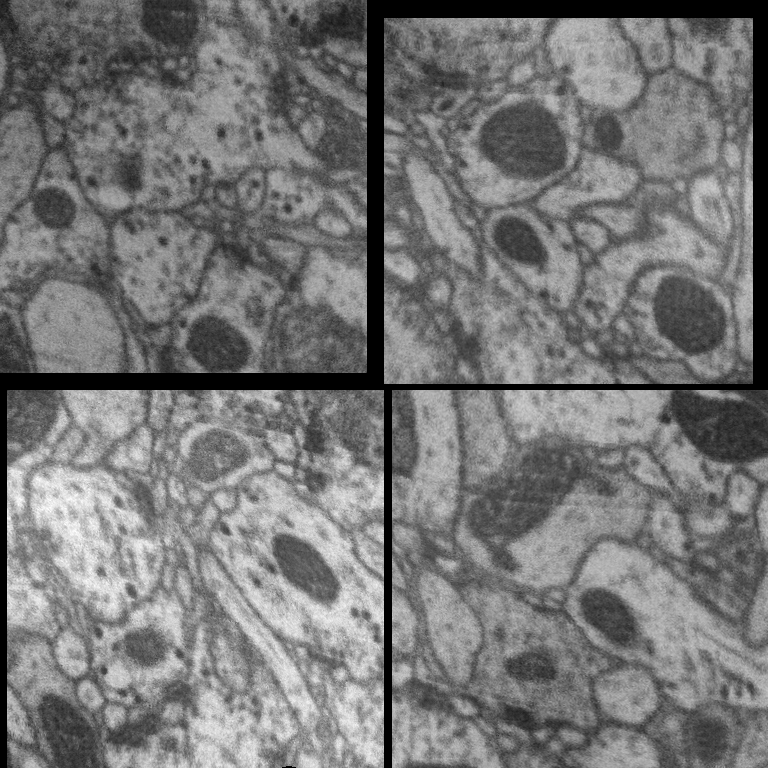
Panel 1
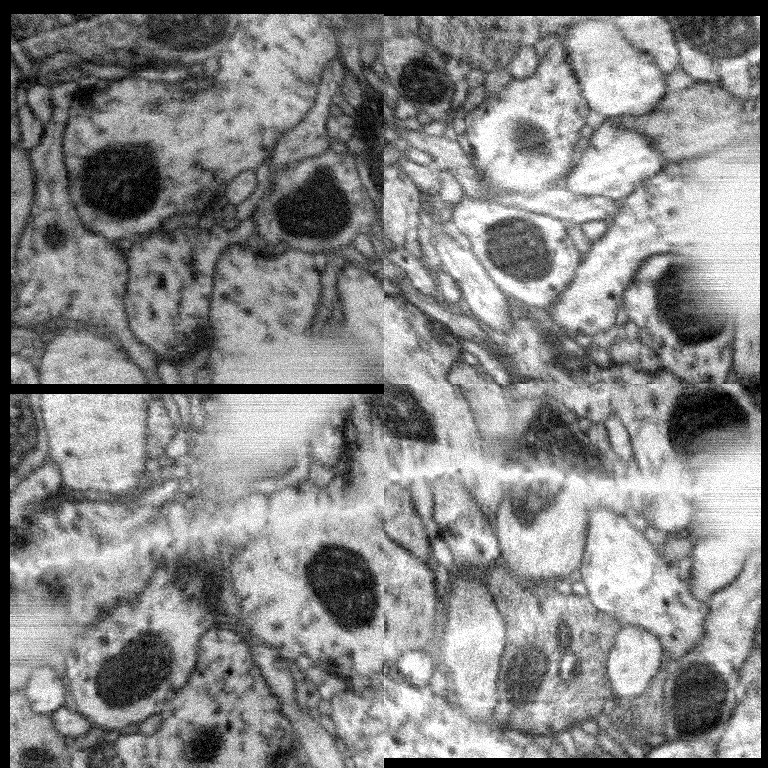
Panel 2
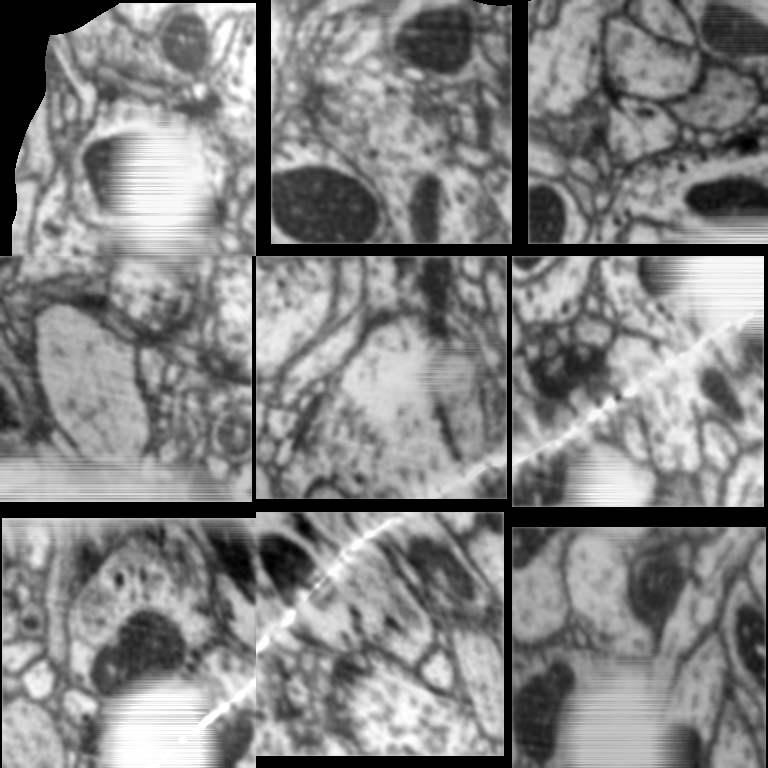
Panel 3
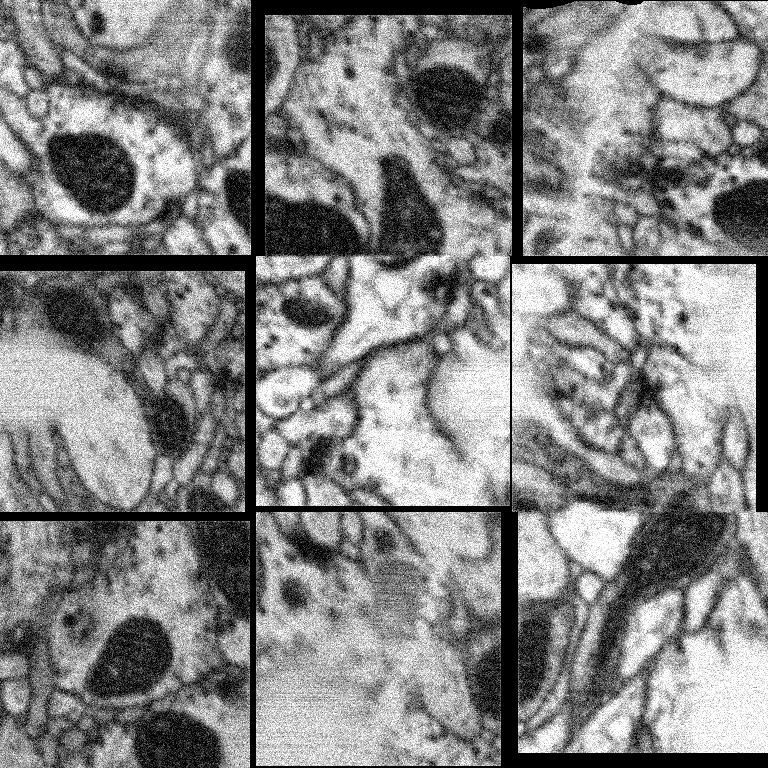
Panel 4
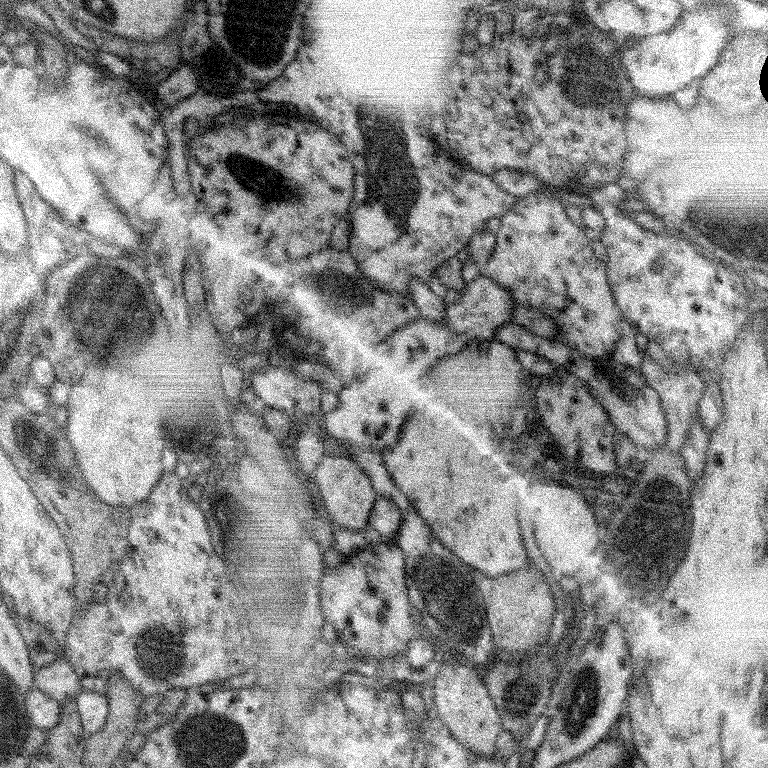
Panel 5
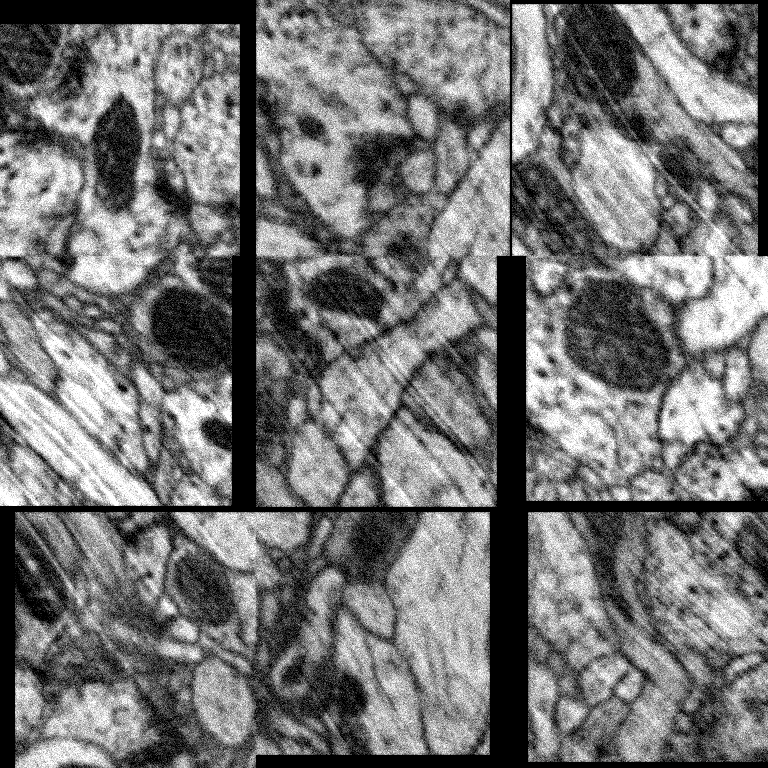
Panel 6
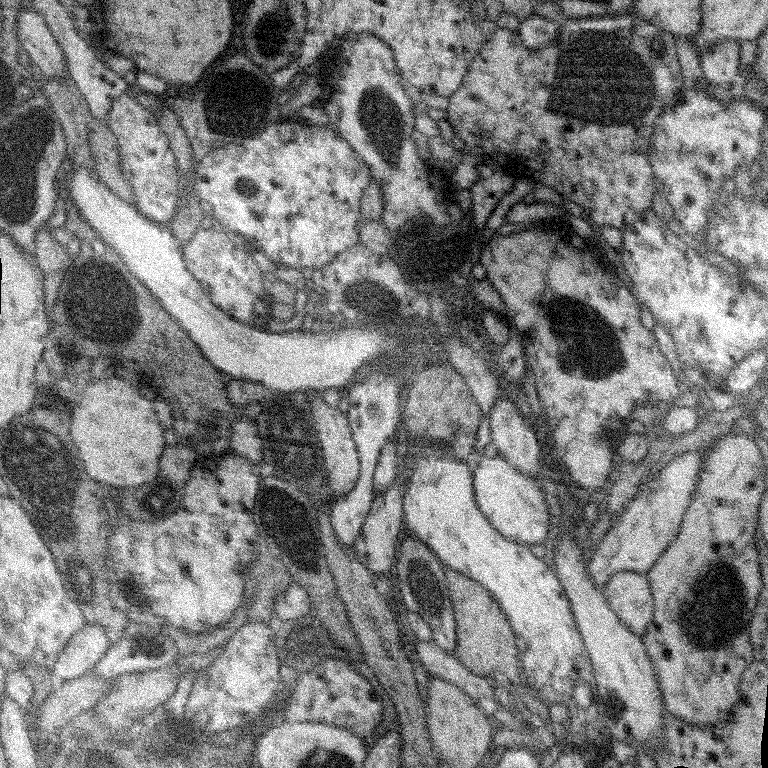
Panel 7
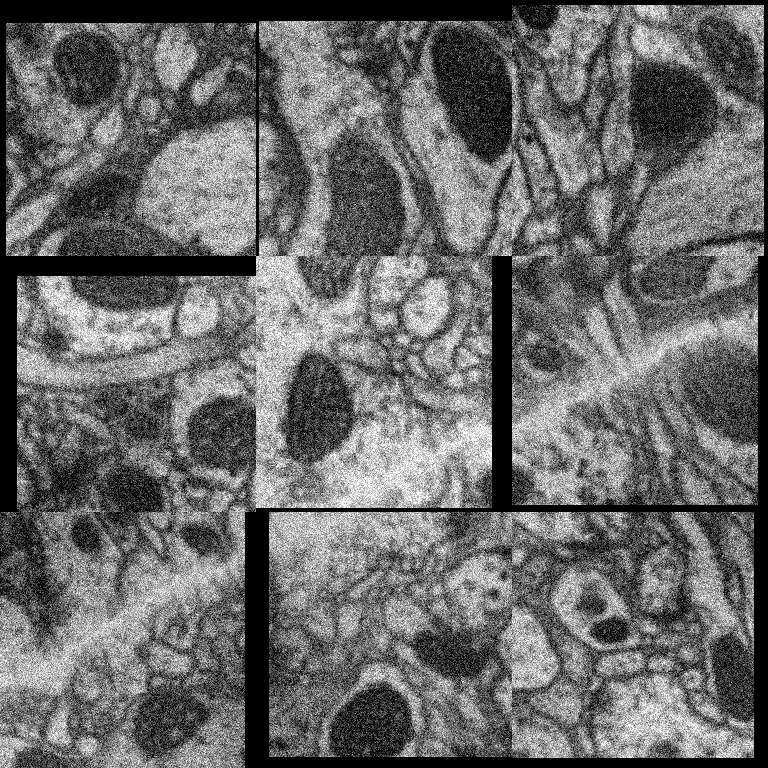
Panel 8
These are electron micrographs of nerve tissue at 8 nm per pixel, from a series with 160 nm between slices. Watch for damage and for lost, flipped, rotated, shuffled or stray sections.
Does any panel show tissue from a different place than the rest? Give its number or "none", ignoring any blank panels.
8

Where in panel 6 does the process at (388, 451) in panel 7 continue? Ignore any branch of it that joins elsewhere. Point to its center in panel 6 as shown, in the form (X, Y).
(359, 502)

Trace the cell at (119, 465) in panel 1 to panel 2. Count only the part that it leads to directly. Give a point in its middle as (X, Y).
(162, 427)

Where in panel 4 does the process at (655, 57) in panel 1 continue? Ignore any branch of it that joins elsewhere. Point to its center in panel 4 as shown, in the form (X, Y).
(687, 18)

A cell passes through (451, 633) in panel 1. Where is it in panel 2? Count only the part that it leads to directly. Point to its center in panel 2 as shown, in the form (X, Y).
(475, 642)

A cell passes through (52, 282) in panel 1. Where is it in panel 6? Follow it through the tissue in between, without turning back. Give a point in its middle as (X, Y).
(615, 178)

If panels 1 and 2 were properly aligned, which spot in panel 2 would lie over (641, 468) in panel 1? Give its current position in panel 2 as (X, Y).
(622, 458)

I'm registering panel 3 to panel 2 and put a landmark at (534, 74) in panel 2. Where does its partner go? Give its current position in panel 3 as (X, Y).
(556, 32)

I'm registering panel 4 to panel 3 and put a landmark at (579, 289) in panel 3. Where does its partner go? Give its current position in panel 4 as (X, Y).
(594, 292)

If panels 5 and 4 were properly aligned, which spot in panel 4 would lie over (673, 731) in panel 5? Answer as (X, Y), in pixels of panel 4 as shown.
(672, 704)

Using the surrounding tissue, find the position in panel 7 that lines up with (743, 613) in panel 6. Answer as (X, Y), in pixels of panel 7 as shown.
(209, 603)

